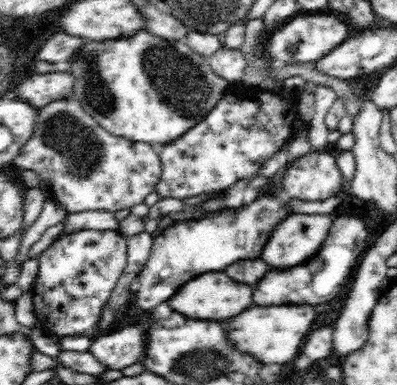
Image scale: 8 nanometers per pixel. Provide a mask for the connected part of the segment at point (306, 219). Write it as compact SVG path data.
M294 213L282 220L274 234L270 236L268 244L261 252L261 259L273 270L292 268L308 262L320 252L321 245L325 242L332 228L330 214L300 214Z

